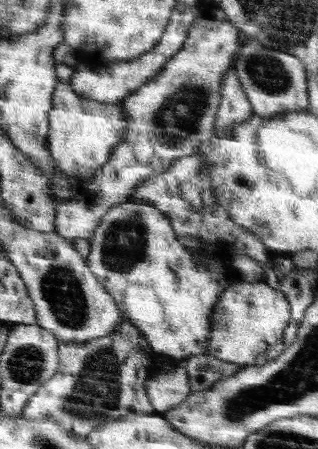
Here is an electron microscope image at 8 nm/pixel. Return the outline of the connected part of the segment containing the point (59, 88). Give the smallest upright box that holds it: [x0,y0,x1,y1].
[47,82,128,180]

